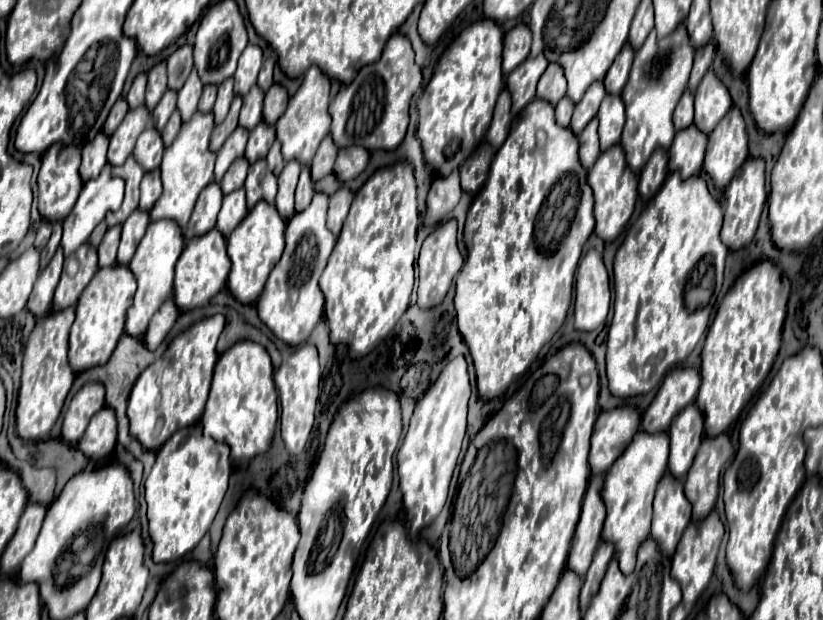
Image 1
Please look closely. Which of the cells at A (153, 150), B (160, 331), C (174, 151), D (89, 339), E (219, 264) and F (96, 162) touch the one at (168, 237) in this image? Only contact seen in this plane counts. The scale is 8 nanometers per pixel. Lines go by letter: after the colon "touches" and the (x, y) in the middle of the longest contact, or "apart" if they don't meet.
A: apart
B: touches (153, 314)
C: touches (171, 219)
D: touches (132, 297)
E: touches (174, 267)
F: apart

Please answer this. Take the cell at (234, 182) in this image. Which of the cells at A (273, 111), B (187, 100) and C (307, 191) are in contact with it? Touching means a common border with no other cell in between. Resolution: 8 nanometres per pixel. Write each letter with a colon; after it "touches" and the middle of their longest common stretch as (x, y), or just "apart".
A: apart
B: apart
C: apart

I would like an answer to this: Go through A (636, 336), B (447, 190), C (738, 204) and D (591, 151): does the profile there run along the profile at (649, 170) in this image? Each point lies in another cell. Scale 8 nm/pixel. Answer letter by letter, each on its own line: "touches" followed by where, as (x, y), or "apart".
A: touches (660, 188)
B: apart
C: apart
D: apart

